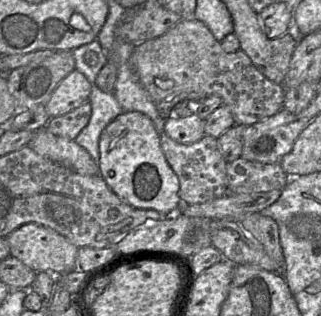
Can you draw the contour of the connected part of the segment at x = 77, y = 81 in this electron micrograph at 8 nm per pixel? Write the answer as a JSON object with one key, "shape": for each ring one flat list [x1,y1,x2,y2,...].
{"shape":[[74,69,52,92,45,104,50,118,67,114,88,101,91,85,85,75]]}

